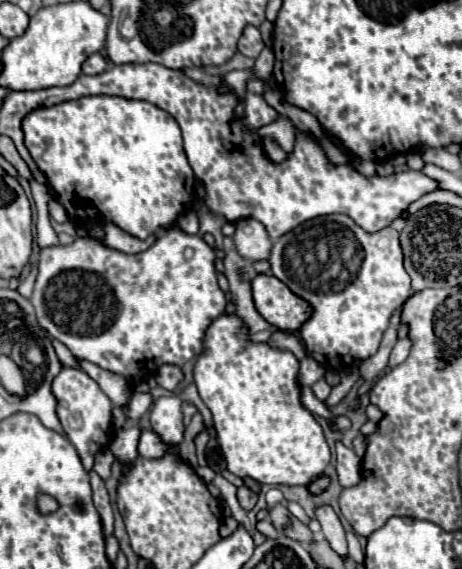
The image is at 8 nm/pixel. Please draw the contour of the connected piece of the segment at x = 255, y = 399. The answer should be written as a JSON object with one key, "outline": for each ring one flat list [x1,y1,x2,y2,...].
{"outline":[[222,312,206,328,204,348,194,364,194,382,200,398,214,416,216,440,232,474,240,478,248,476,268,486,304,486,328,466,330,448,322,426,304,404,296,404,300,402,298,358,288,350,270,346,268,342,252,342,248,326,236,312]]}

